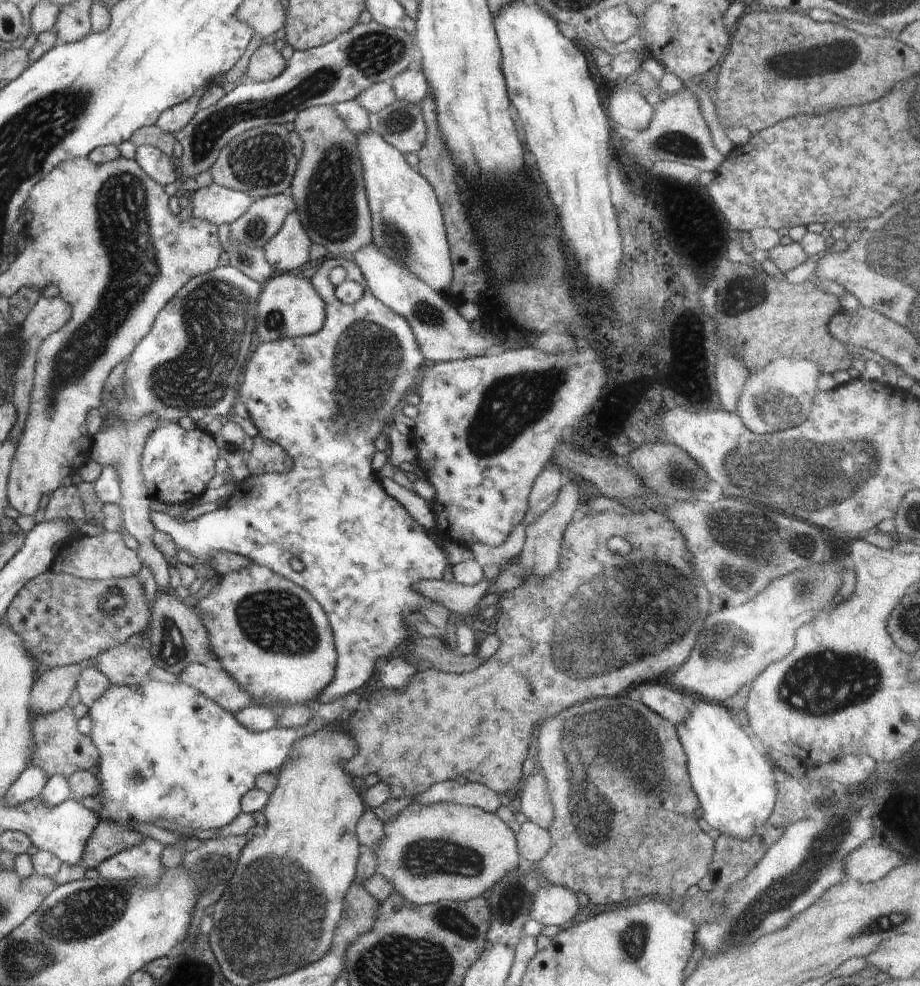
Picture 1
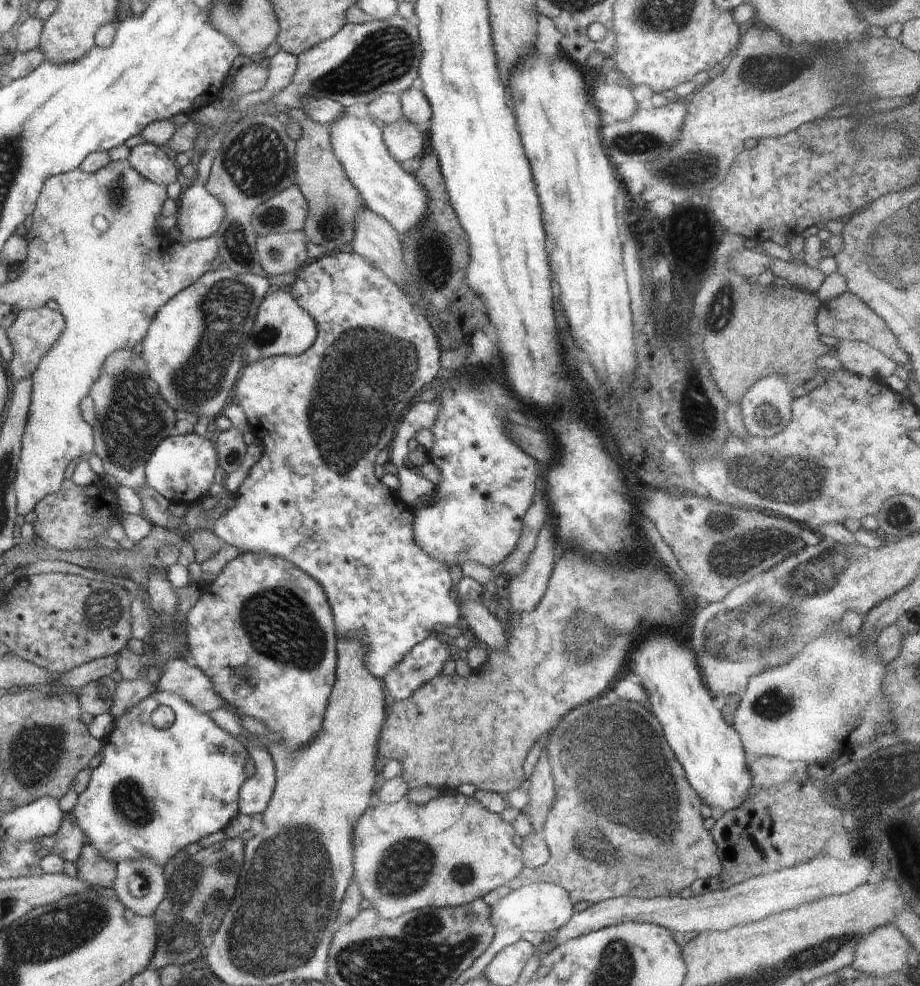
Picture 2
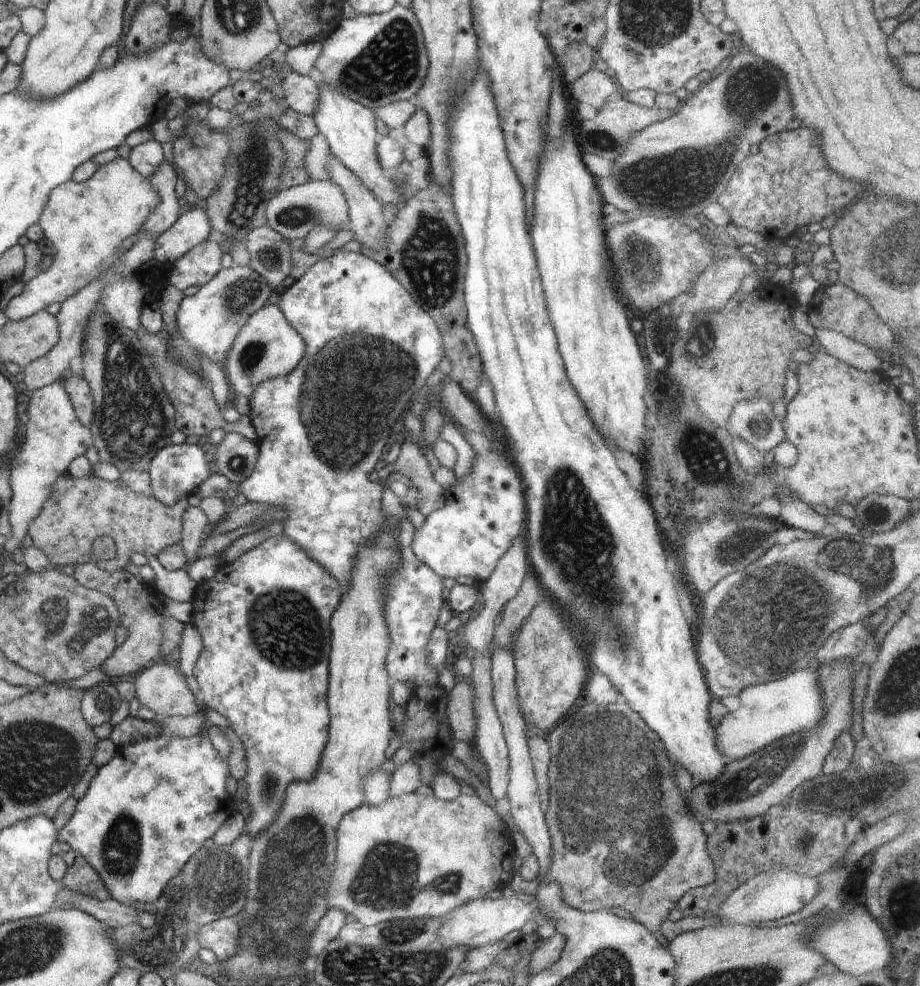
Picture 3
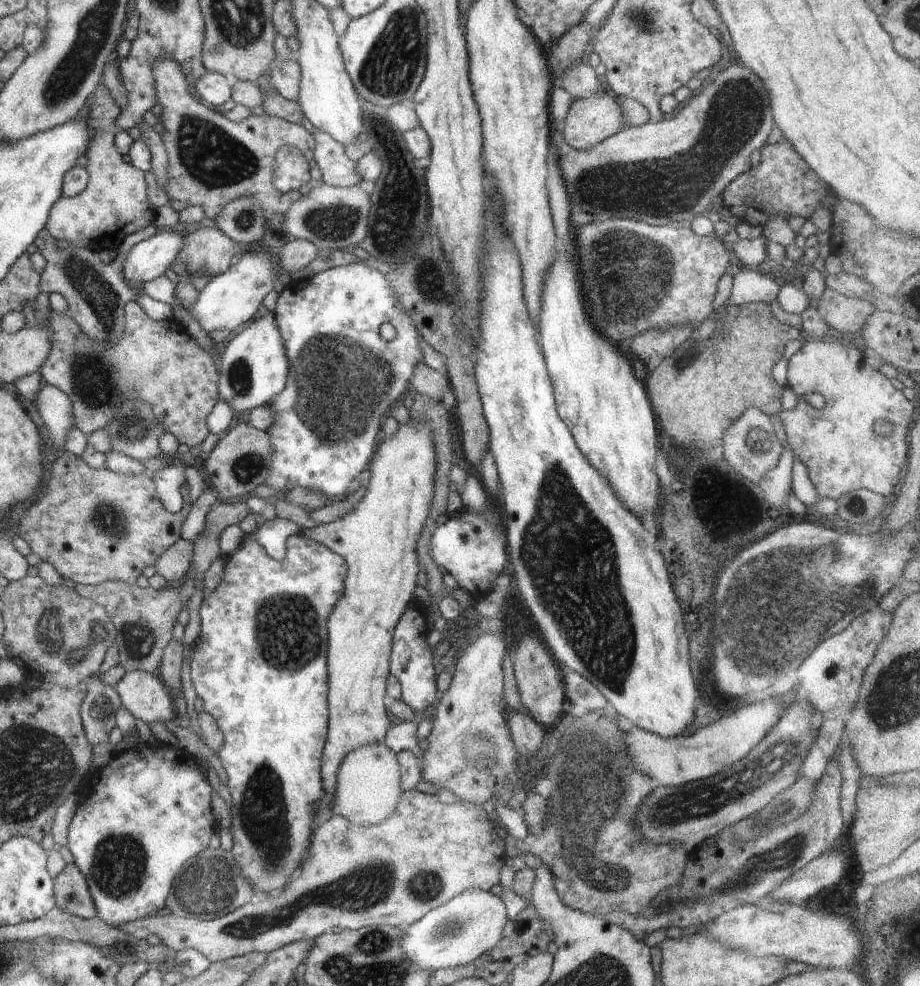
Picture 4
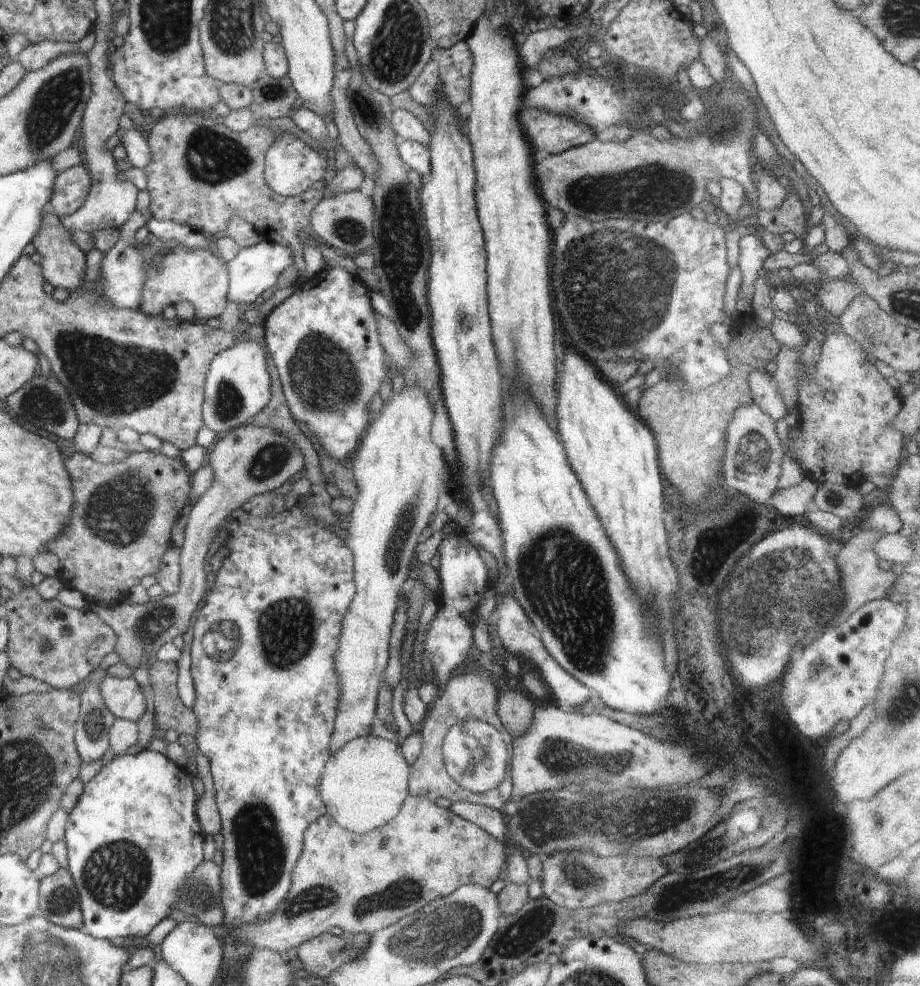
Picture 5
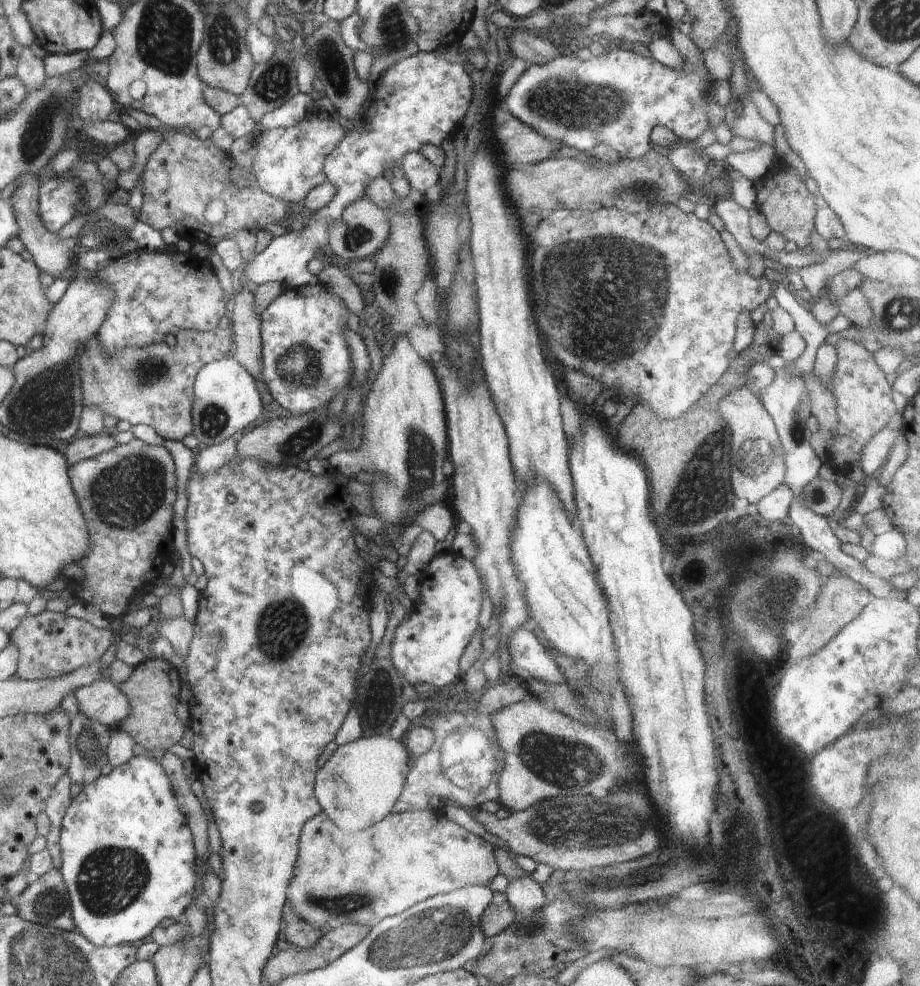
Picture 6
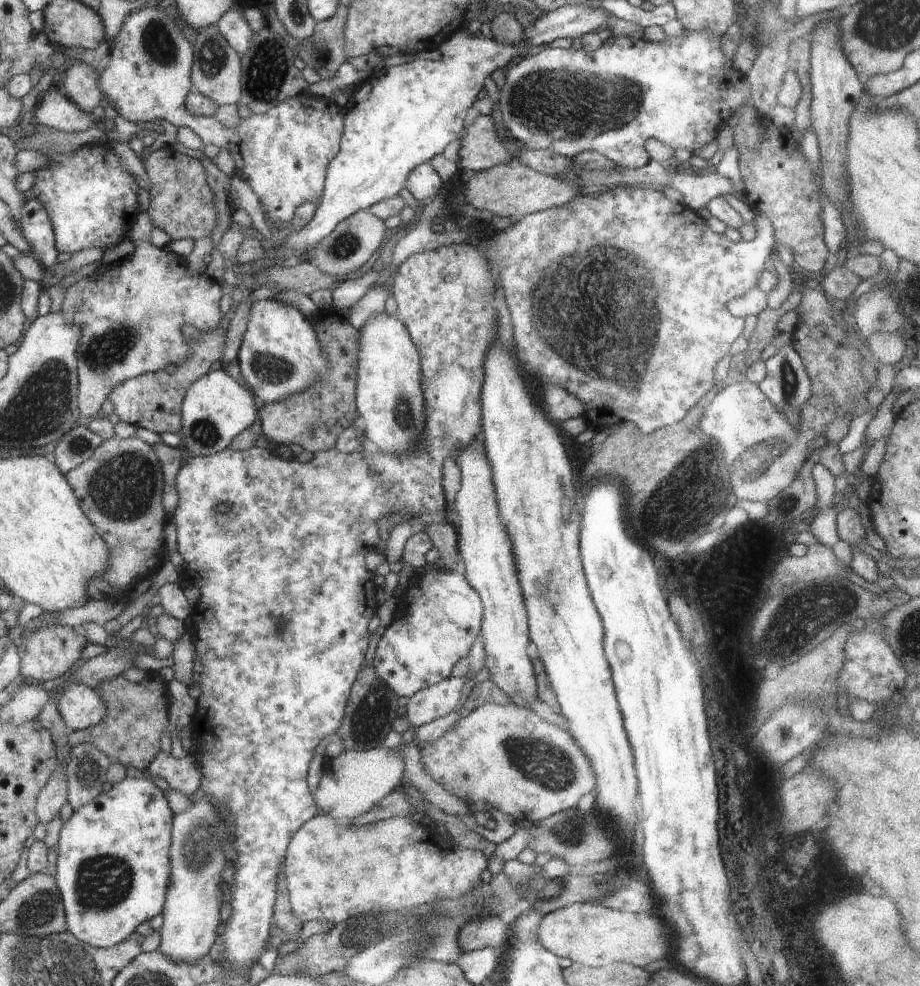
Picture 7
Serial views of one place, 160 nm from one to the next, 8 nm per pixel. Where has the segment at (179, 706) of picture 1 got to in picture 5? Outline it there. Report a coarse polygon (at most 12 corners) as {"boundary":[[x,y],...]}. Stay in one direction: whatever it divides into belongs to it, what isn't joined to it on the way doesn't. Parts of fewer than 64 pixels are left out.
{"boundary":[[145,749],[65,828],[85,931],[139,943],[202,862],[186,768]]}

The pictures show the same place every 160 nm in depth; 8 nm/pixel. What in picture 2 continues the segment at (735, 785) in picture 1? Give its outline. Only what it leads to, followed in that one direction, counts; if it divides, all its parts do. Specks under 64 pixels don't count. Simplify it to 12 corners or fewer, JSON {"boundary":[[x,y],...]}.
{"boundary":[[652,634],[628,656],[687,781],[713,810],[752,781],[694,652]]}

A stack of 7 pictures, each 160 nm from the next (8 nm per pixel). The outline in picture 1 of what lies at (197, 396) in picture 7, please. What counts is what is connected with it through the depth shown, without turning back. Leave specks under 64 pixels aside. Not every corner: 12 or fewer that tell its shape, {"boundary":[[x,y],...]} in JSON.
{"boundary":[[274,274],[258,298],[260,342],[309,336],[326,304],[305,276]]}

